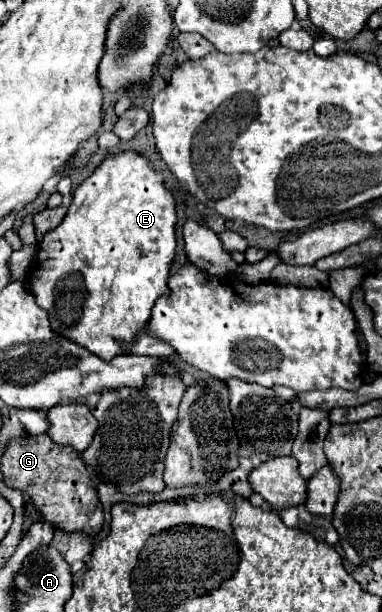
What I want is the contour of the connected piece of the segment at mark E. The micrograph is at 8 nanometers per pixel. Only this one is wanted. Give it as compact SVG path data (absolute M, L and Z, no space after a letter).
M136 152L112 154L112 156L108 156L108 158L96 168L96 172L94 172L88 180L84 180L84 182L76 188L74 200L72 200L72 204L70 204L70 208L68 208L66 218L60 222L60 226L56 226L54 230L50 230L50 232L44 234L44 238L40 240L36 258L34 258L34 262L32 262L32 266L30 266L28 274L26 274L24 284L26 284L28 292L36 298L36 304L48 312L50 328L52 328L58 336L62 336L62 338L66 338L66 340L70 340L70 342L74 342L74 344L78 344L78 346L90 350L92 354L96 354L98 358L102 358L102 360L108 362L108 360L112 360L114 356L128 354L124 344L132 344L132 342L138 338L138 334L146 328L146 324L148 324L148 320L150 320L150 316L152 316L152 306L154 306L154 302L156 302L160 296L166 296L166 294L170 292L170 288L168 288L168 276L170 276L170 266L172 266L172 262L174 262L174 252L176 252L174 226L176 226L176 204L174 204L172 194L164 188L162 176L146 162L146 158L142 158L142 156L136 154Z

